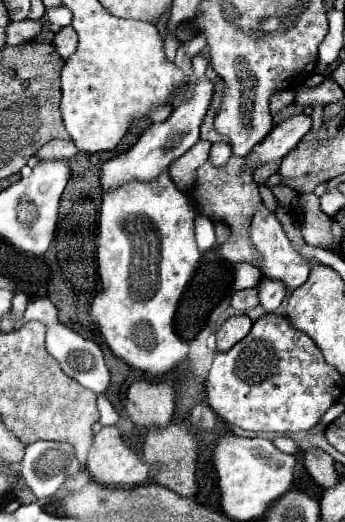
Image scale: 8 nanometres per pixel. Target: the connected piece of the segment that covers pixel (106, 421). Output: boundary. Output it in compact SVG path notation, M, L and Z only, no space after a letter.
M98 395L98 409L100 409L100 423L102 425L114 425L118 421L118 413L114 411L114 407L106 399L106 395Z

